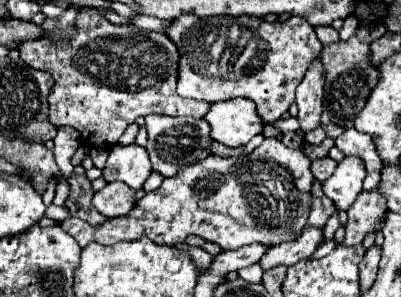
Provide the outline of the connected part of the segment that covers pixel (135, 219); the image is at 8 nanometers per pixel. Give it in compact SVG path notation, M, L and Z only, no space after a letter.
M270 137L266 139L256 151L238 157L216 157L210 155L194 165L184 167L174 177L166 177L156 191L146 193L128 215L108 219L100 227L92 227L80 219L66 219L60 227L70 233L80 247L96 241L102 245L114 245L122 241L138 241L146 237L158 245L178 245L184 243L188 235L204 237L212 243L218 243L224 251L238 249L242 245L250 245L254 241L264 245L276 245L284 241L296 239L302 233L308 215L310 215L310 187L312 187L312 171L310 171L310 157L304 151L288 149L280 139Z

